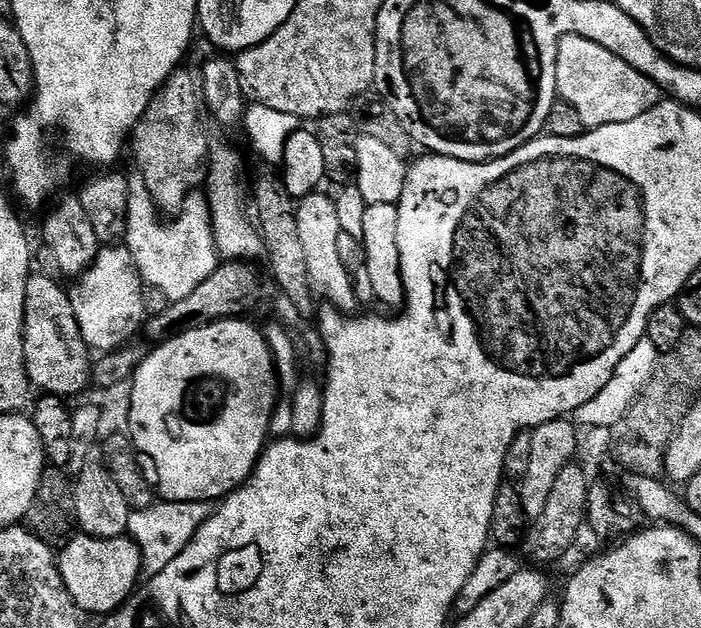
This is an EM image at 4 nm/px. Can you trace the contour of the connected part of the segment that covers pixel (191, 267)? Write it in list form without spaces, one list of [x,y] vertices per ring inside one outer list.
[[[138,174],[128,176],[128,220],[123,243],[134,258],[141,280],[149,288],[162,290],[169,302],[189,297],[218,267],[207,195],[200,190],[191,192],[180,215],[164,219]]]

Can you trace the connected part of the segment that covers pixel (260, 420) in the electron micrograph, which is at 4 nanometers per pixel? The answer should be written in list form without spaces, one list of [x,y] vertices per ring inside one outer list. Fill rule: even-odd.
[[[237,318],[214,321],[210,325],[201,328],[190,329],[189,332],[175,335],[171,338],[157,343],[149,351],[148,357],[142,362],[142,366],[132,377],[132,405],[130,406],[130,433],[131,447],[145,461],[152,463],[152,468],[156,471],[154,476],[154,488],[161,501],[167,502],[198,502],[207,500],[209,502],[223,501],[224,497],[235,492],[240,485],[248,481],[252,471],[256,469],[256,463],[260,460],[260,455],[264,453],[266,445],[270,440],[270,429],[272,426],[272,411],[276,409],[276,398],[278,395],[278,381],[276,378],[276,363],[272,360],[272,352],[268,348],[268,339],[264,337],[263,331],[252,324],[247,324],[247,319]]]

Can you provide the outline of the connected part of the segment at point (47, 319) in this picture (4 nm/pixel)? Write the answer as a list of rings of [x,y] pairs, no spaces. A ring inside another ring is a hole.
[[[33,274],[28,277],[26,286],[26,314],[24,315],[24,365],[28,371],[28,379],[41,389],[41,393],[50,396],[69,398],[76,396],[90,384],[90,355],[82,334],[78,330],[78,322],[74,318],[72,297],[64,292],[48,276]]]

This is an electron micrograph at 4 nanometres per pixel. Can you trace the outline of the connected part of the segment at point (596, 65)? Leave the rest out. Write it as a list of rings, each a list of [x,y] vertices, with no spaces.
[[[564,36],[560,39],[556,59],[556,90],[563,103],[578,110],[578,118],[582,118],[588,130],[631,122],[662,100],[660,87],[650,82],[650,78],[638,74],[638,70],[622,62],[618,54],[610,54],[604,44],[590,42],[581,36]]]

